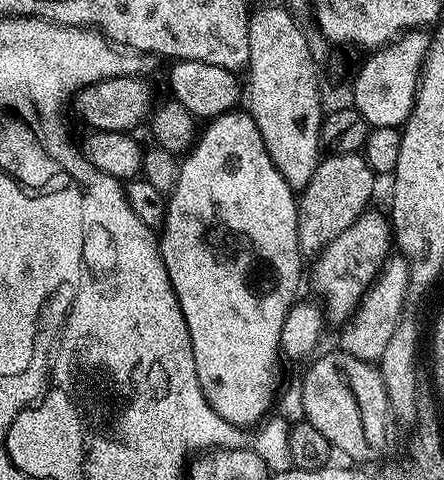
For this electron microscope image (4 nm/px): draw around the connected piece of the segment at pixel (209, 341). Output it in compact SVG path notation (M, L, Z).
M233 110L207 121L197 135L195 144L188 149L179 165L176 185L166 196L168 209L164 215L164 226L158 232L160 257L166 266L166 274L170 278L174 294L178 298L178 306L186 318L190 346L194 354L194 370L198 374L198 386L202 386L206 402L210 402L210 406L219 416L226 418L226 422L248 430L259 425L273 411L271 408L272 399L276 396L276 363L282 360L282 326L286 322L286 314L298 300L296 291L300 288L300 260L302 261L302 253L298 246L298 196L288 185L286 178L278 174L274 162L270 162L270 154L266 154L266 142L262 142L262 134L258 134L254 118L244 110Z

